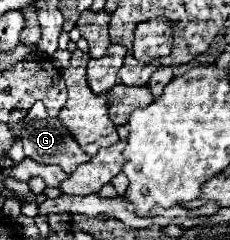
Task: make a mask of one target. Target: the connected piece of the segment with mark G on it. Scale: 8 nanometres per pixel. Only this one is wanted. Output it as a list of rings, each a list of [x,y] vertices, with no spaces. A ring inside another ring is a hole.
[[[36,101],[32,105],[32,109],[28,111],[28,115],[22,119],[20,125],[20,141],[24,143],[24,151],[28,157],[32,157],[38,163],[46,163],[46,165],[58,165],[62,167],[62,171],[66,173],[74,173],[74,169],[86,161],[90,161],[90,157],[80,149],[78,141],[62,127],[58,117],[50,117],[48,111],[44,109],[42,101]]]

